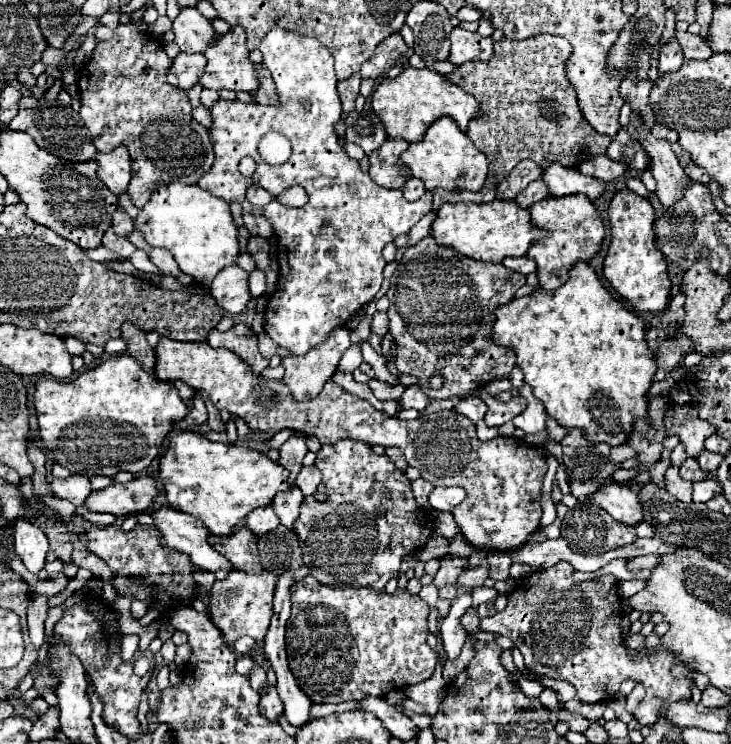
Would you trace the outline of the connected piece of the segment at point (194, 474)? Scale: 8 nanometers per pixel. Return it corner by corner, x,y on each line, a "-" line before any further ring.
182,431
172,435
172,441
164,445
162,455
160,455
160,465
158,465
158,479
164,485
164,493
168,503
182,513
188,513
202,521
206,529
210,529
212,535
226,535
234,531
236,525
256,507
272,503
274,495
280,491
288,489
288,471
278,465
276,461
268,459
264,453
248,447
238,447
238,445
224,445
224,443
214,443
208,441
204,435
194,433
194,431

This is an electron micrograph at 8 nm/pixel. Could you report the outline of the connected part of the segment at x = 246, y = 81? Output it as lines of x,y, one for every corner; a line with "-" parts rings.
232,27
228,33
216,37
204,51
208,63
200,75
202,87
232,89
252,93
258,85
254,65
248,59
246,31

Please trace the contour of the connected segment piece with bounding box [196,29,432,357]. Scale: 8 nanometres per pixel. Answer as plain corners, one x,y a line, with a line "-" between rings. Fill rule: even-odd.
274,29
266,33
266,37
258,45
262,53
262,65
270,69
272,79
278,91
276,105
258,105
258,103
242,103
238,99
226,101
218,99
210,107
212,127
208,127
212,149
214,149
214,165
208,173
200,177
196,183
204,191
222,197
226,203
250,205
246,201
246,189
250,185
264,187
274,199
266,205
264,215
274,227
274,235
278,239
278,263
280,263
280,279
276,283
276,291
270,297
264,311
264,331
290,355
304,355
308,349
320,345
330,337
330,331
340,325
348,325
352,315
364,309
382,285
382,269
386,265
382,257
382,249
392,243
398,235
408,233
426,213
432,209
432,193
428,191
418,201
410,203
404,199
402,189
382,189
368,175
360,171
356,159
350,159
344,147
340,145
340,137
334,125
342,117
342,105
336,89
334,75
334,59
328,49
314,41
312,37
302,37
298,33
290,33
286,29
-
268,131
278,131
286,135
292,143
292,155
282,165
268,165
260,153
258,143
260,137
-
242,157
252,157
256,161
256,171
252,177
244,177
238,171
238,163
-
292,185
302,185
308,193
308,203
304,207
288,207
278,201
278,197
290,189

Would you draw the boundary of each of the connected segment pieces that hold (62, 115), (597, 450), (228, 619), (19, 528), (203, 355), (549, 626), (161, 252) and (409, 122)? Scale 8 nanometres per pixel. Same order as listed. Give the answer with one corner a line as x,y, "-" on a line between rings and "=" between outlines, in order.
42,93
40,97
20,97
18,103
18,115
14,117
14,121
10,121
8,125
10,129
16,131
26,131
42,149
54,153
56,157
64,159
64,161
90,161
94,159
94,145
90,141
90,133
84,127
80,115
66,105
60,105
58,101
50,101
46,99
46,93
=
572,429
562,439
562,451
570,481
570,493
580,501
586,497
586,493
600,489
600,483
606,477
612,477
618,469
618,465
608,461
610,445
590,443
580,429
=
238,569
228,571
228,575
220,581
214,581
210,593
210,619
220,629
224,641
232,645
236,639
248,635
256,641
262,641
272,617
272,597
276,587
276,575
270,571
260,573
244,573
=
18,519
14,523
14,537
16,537
16,555
22,559
28,571
38,573
46,563
48,553
48,539
40,527
30,523
28,519
=
162,337
154,347
154,357
154,373
160,381
180,379
196,391
206,391
218,411
230,411
242,417
250,429
276,433
282,427
290,427
296,433
318,437
320,443
358,439
368,445
402,449
408,465
420,469
422,479
432,485
458,485
466,489
464,502
453,509
452,515
462,535
478,549
516,549
526,543
528,535
540,525
540,489
546,473
546,457
522,439
494,437
490,441
480,441
474,423
454,411
446,411
446,417
436,413
436,419
424,415
414,421
388,417
368,401
346,393
332,379
324,383
318,397
294,403
282,381
260,381
240,357
228,349
212,349
206,341
194,343
=
556,563
522,579
510,593
504,611
480,621
480,629
510,637
522,651
526,669
536,675
562,679
574,685
576,699
582,703
608,701
618,693
622,681
642,681
645,696
633,715
641,725
652,725
660,709
672,701
690,699
690,677
674,679
670,669
683,664
697,671
692,663
679,662
674,653
658,645
656,651
642,649
640,659
632,663
620,633
620,597
618,579
604,575
594,581
576,581
570,563
=
152,249
148,255
150,255
152,263
154,263
164,275
172,275
172,277
178,277
178,275
180,275
180,269
178,269
174,257
172,257
170,253
166,253
166,249
=
404,67
402,73
394,79
384,77
372,95
372,109
382,119
388,137
400,137
410,141
420,141
424,137
426,125
436,121
442,115
458,121
462,131
468,129
468,121
478,115
478,101
472,95
466,95
458,85
450,83
444,75
430,69

